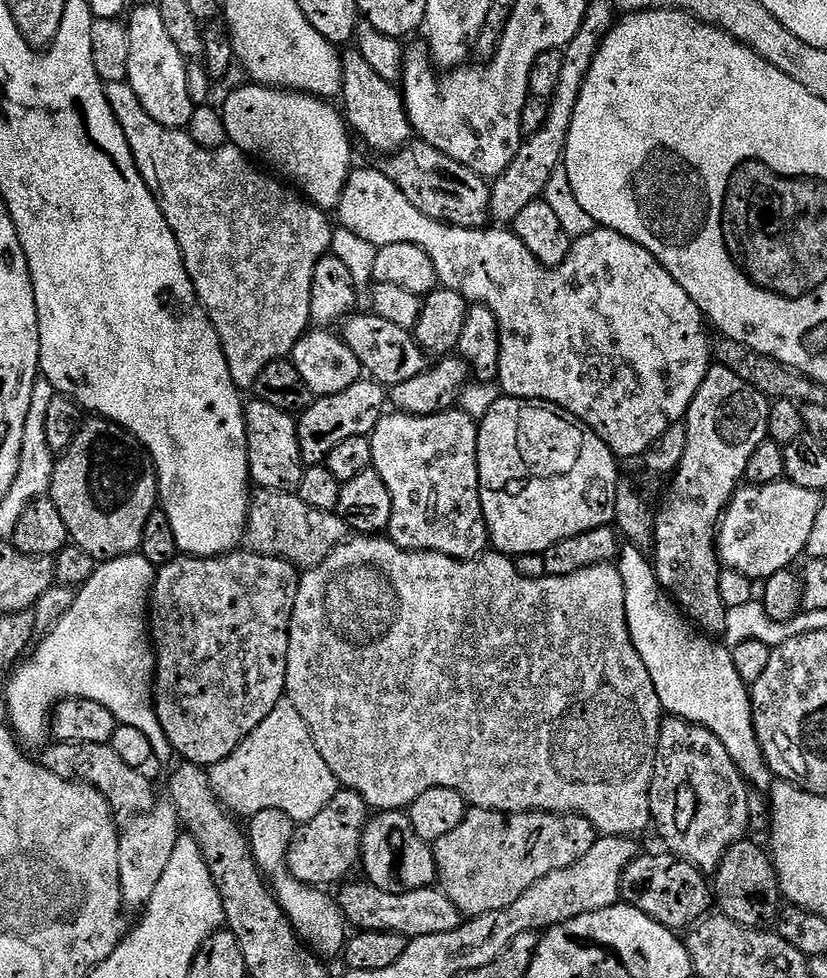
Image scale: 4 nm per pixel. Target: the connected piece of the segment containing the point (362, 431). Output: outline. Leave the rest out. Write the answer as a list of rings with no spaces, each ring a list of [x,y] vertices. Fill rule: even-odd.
[[[362,378],[350,390],[342,390],[342,394],[322,396],[311,401],[312,405],[298,416],[296,425],[296,446],[299,458],[305,465],[319,465],[341,442],[355,436],[371,437],[376,424],[385,415],[386,388],[368,378]]]

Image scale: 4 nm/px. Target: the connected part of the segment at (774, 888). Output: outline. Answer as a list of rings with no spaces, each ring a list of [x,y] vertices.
[[[741,838],[735,844],[728,847],[727,854],[720,860],[720,866],[714,873],[714,904],[716,904],[721,913],[727,916],[736,924],[741,924],[744,928],[753,930],[763,929],[763,924],[771,925],[777,919],[778,913],[781,911],[782,893],[780,885],[776,879],[776,868],[772,865],[771,855],[767,851],[764,852],[756,844],[751,844],[748,838]]]

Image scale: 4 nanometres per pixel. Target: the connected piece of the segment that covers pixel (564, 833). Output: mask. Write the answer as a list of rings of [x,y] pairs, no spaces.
[[[472,810],[465,815],[462,832],[455,828],[447,838],[435,841],[438,884],[453,907],[465,917],[502,911],[539,879],[578,862],[597,839],[592,824],[580,816]]]

